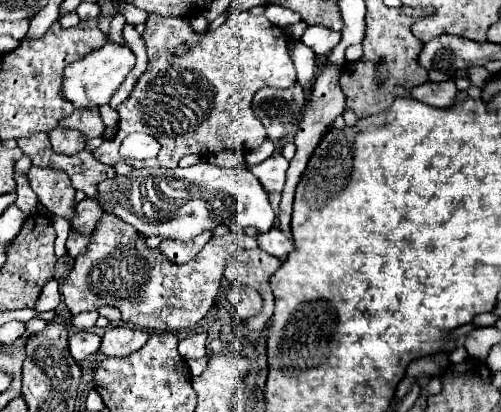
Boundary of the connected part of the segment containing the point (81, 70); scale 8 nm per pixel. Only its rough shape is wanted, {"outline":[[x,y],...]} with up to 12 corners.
{"outline":[[106,43],[64,67],[62,97],[76,109],[106,105],[134,53]]}

